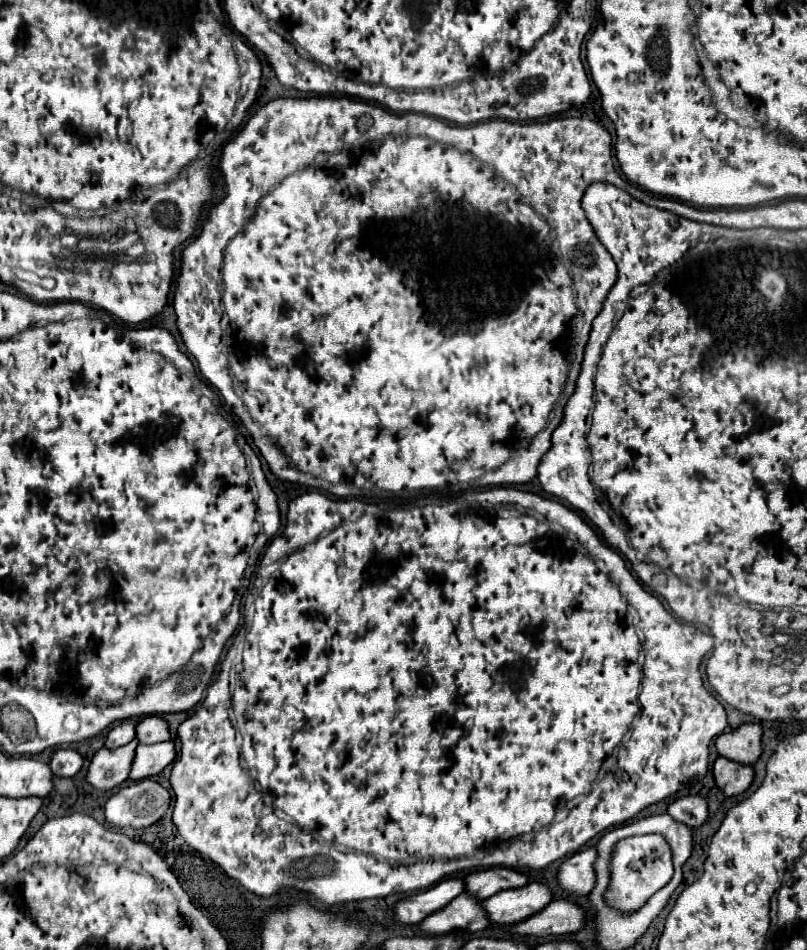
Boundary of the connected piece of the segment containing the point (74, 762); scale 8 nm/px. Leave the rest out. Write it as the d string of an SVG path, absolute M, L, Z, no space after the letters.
M57 749L49 765L57 777L75 777L83 767L83 755L73 749Z

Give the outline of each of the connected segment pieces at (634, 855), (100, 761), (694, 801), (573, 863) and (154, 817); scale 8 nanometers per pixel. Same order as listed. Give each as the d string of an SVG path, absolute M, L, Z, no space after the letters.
M661 835L653 837L629 837L615 847L611 861L611 885L605 895L607 903L621 913L631 913L639 909L655 891L665 887L673 875L673 855L669 853L669 843Z
M133 739L129 745L117 749L99 749L89 765L87 781L101 791L113 789L129 779L131 765L133 765L133 751L137 749L139 741Z
M689 795L689 797L681 797L675 803L669 805L667 813L685 823L687 827L699 827L701 823L705 823L705 819L709 817L709 803L705 797L699 795Z
M587 847L571 855L559 869L559 885L573 895L587 895L597 879L593 873L593 861L597 859L597 849Z
M151 779L121 787L107 803L105 817L117 827L151 827L169 809L171 793Z

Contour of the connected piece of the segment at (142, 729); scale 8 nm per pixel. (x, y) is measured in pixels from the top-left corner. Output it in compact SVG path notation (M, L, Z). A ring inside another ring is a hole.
M149 715L139 721L137 725L137 739L141 743L159 743L159 741L171 741L169 723L163 717Z

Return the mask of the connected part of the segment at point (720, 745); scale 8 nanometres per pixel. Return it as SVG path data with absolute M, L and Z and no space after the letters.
M745 723L729 733L717 737L715 747L721 757L737 763L755 763L761 755L763 729L757 723Z

